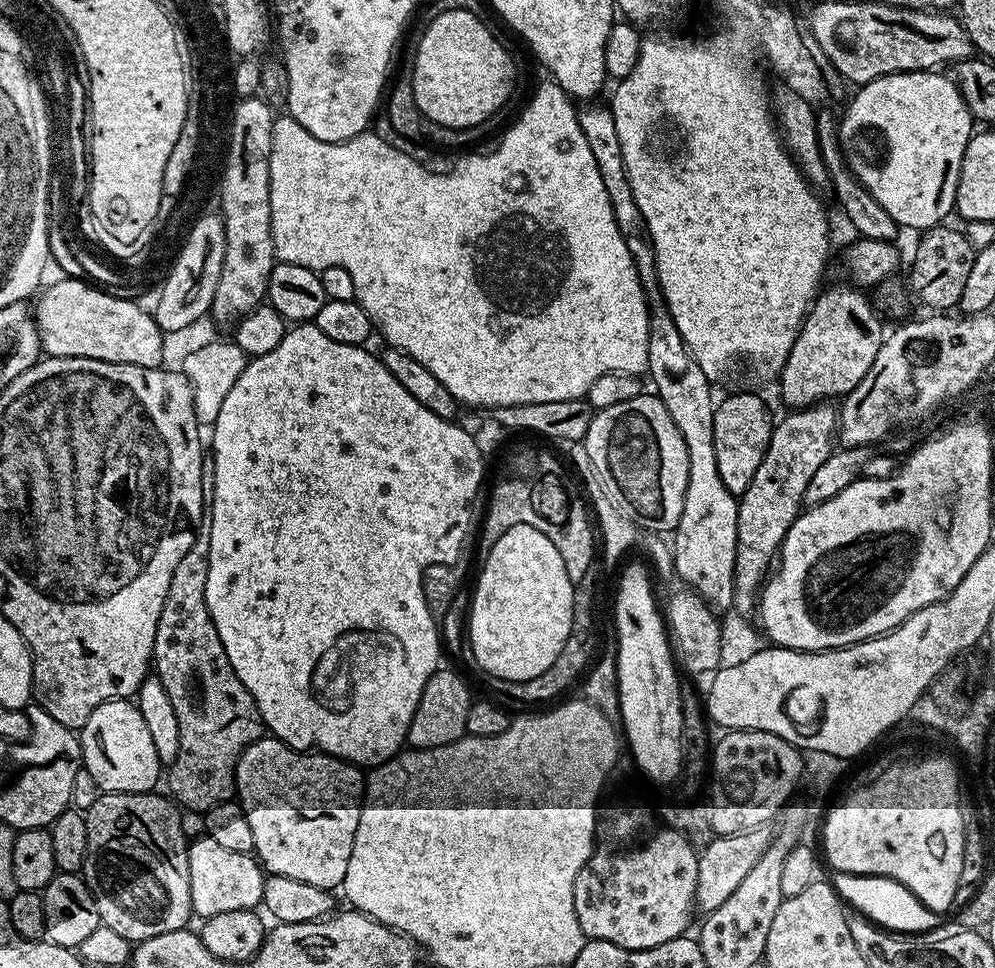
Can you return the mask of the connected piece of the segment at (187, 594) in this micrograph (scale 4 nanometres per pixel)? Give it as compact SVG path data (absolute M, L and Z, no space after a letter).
M201 526L196 530L196 541L182 557L182 562L170 577L170 590L166 590L166 602L162 602L162 614L158 618L158 630L152 647L152 664L154 674L166 686L166 694L170 694L170 703L174 706L174 715L178 718L178 734L180 749L178 758L167 769L166 784L171 799L181 809L189 808L192 812L203 814L214 806L229 803L236 790L236 764L240 756L255 740L265 735L266 725L260 716L258 706L242 686L238 674L234 674L234 666L230 666L230 658L226 658L226 650L222 646L222 638L218 638L218 630L210 618L210 610L206 606L206 574L210 574L210 530Z

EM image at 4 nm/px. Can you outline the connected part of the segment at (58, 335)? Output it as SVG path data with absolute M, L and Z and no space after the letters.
M60 278L57 284L46 288L35 297L34 315L40 330L40 347L48 356L77 356L115 364L160 367L164 333L157 317L139 308L135 299L114 298L71 278Z

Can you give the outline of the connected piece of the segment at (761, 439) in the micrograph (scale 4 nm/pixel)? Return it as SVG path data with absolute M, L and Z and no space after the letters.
M736 392L717 403L714 414L714 458L718 458L718 478L722 478L726 490L737 498L750 486L766 450L770 446L774 416L768 413L764 400L752 392Z

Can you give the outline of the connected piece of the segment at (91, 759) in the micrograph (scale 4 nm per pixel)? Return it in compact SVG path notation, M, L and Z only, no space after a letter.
M131 699L111 700L98 706L90 714L90 718L79 729L80 755L85 773L92 775L94 783L100 787L101 793L106 792L150 792L162 780L162 765L154 750L154 742L150 738L150 730L146 730L146 718L136 709Z

